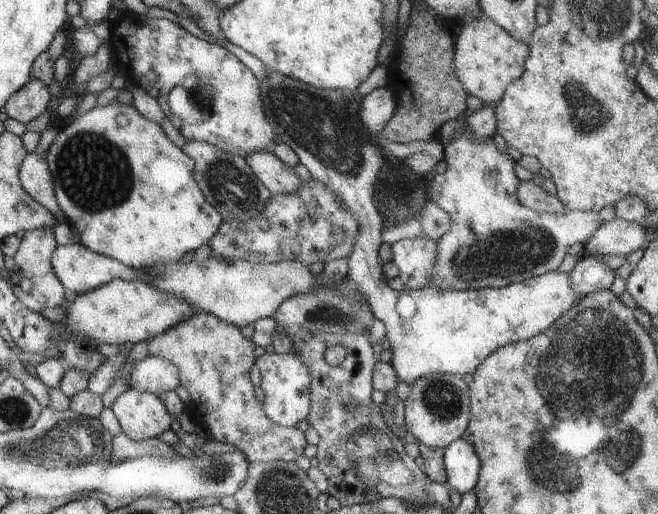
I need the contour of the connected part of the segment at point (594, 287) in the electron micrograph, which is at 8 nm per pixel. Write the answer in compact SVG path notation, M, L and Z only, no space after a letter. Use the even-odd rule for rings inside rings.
M585 253L569 274L571 286L581 296L610 289L615 278L615 272L599 256Z

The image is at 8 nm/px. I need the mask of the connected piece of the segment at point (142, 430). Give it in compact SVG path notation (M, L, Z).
M133 387L122 392L111 408L122 431L134 441L158 438L174 422L158 395Z

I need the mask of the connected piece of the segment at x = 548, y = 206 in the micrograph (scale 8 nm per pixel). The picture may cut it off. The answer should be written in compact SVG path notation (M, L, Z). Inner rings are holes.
M522 180L517 185L515 194L517 196L517 200L522 204L522 207L527 207L532 211L550 215L564 215L568 212L557 196L548 194L546 190L536 186L533 180Z

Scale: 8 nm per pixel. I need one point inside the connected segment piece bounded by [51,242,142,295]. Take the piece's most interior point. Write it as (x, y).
(79, 269)

